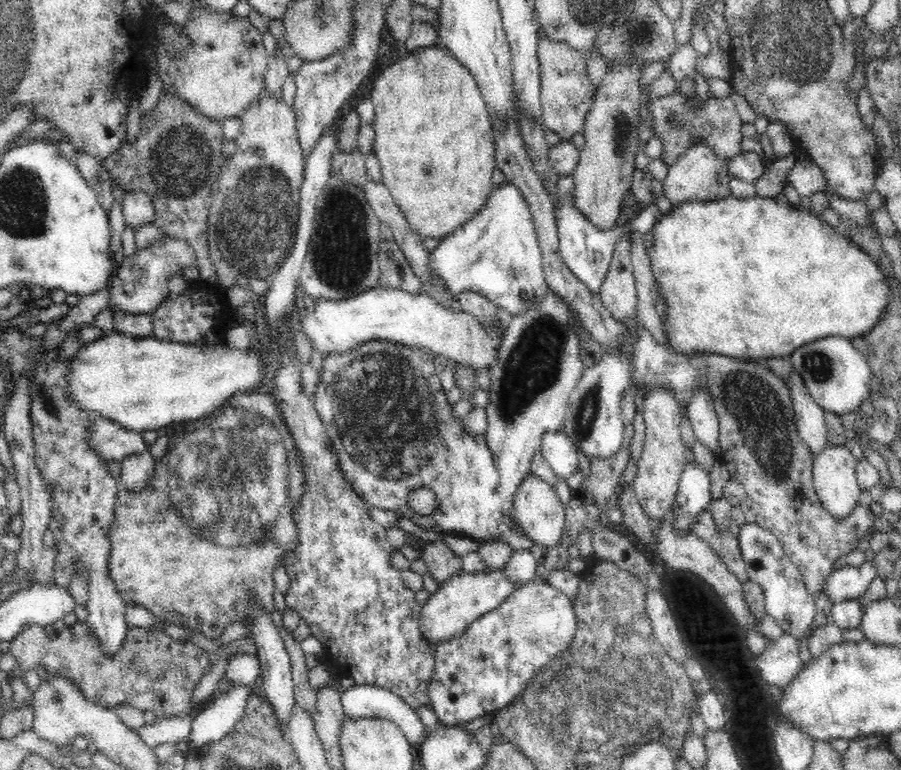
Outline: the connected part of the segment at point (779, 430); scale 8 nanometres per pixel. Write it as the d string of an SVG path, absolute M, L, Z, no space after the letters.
M646 328L641 330L633 350L634 389L643 384L647 393L655 383L665 383L676 392L678 403L682 406L689 404L697 385L710 389L719 419L720 461L726 465L731 478L741 482L747 492L741 502L746 523L768 530L780 542L790 562L798 567L808 593L814 597L818 595L834 570L834 562L854 550L862 538L869 538L876 516L863 501L842 518L836 518L825 509L813 485L813 455L810 447L800 439L787 384L756 361L746 363L736 357L716 353L705 357L677 353L658 343Z

